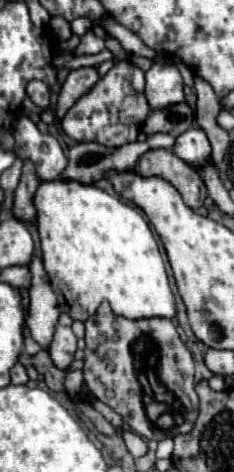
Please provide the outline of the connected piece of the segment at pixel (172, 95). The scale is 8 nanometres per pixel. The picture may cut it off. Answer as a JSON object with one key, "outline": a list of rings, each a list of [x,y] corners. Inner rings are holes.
{"outline":[[[155,61],[145,77],[147,77],[145,95],[153,109],[181,103],[185,99],[183,77],[175,65],[165,61]]]}

